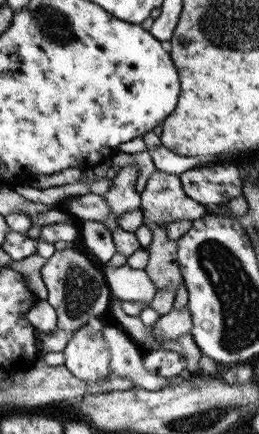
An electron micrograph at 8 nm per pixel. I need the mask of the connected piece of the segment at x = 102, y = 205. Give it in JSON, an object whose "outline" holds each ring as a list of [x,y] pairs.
{"outline":[[[89,192],[87,195],[71,197],[62,205],[64,210],[77,219],[96,222],[107,221],[111,215],[111,208],[104,196]]]}

